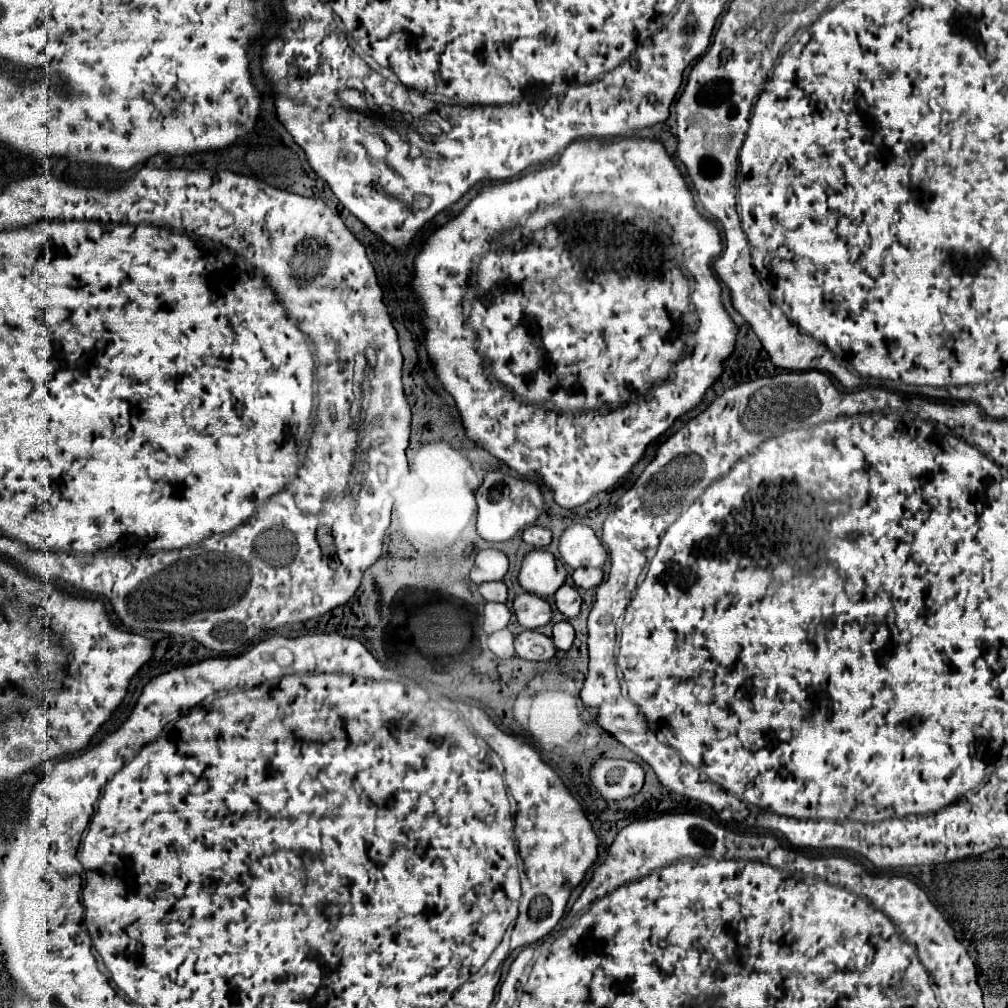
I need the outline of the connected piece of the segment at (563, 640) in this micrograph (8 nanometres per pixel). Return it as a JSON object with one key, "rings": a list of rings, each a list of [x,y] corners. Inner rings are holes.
{"rings":[[[562,620],[562,622],[556,622],[552,626],[552,640],[554,640],[554,646],[558,650],[570,650],[572,648],[572,642],[574,642],[574,628]]]}

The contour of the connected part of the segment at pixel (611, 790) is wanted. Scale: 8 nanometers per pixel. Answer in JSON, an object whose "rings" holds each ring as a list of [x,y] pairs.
{"rings":[[[598,758],[590,768],[588,780],[606,802],[618,802],[640,792],[644,770],[640,764],[630,760]]]}

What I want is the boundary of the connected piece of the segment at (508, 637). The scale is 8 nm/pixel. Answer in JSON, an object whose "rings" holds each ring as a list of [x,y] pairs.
{"rings":[[[498,630],[498,632],[492,632],[488,636],[488,648],[498,656],[498,658],[512,658],[516,652],[512,648],[512,640],[514,640],[514,634],[510,630]]]}

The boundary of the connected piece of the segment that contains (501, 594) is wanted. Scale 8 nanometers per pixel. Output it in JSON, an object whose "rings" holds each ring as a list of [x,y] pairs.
{"rings":[[[484,582],[478,586],[478,590],[482,598],[488,602],[506,602],[508,598],[508,590],[504,582]]]}

